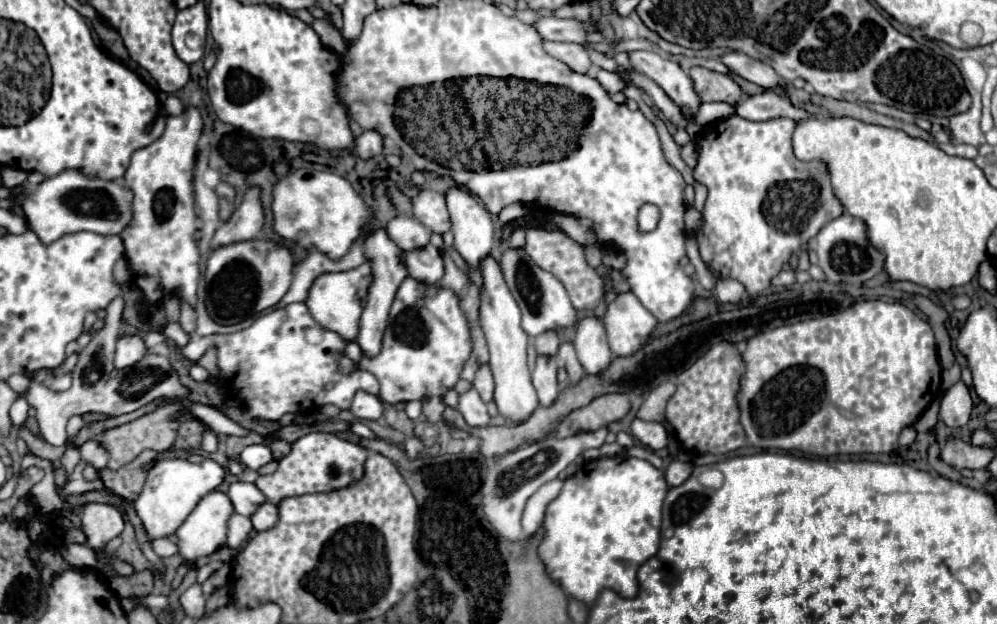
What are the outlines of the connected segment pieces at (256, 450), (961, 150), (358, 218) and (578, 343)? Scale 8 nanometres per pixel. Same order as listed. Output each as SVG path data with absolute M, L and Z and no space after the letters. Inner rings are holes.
M257 444L257 446L247 446L247 448L241 452L239 460L241 460L247 468L251 468L251 470L259 470L259 468L265 466L267 462L271 462L273 456L271 456L269 446Z
M943 144L941 148L943 148L947 154L951 154L951 156L963 156L963 158L975 158L975 152L977 152L975 146L967 146L967 144L959 144L959 146Z
M295 172L295 174L279 180L273 190L273 214L275 214L275 232L281 238L299 242L303 246L309 246L311 250L325 252L333 260L347 254L351 244L359 236L365 234L363 228L367 228L371 222L371 210L367 208L363 198L355 194L355 190L351 188L351 184L345 178L331 174L331 172L307 172L305 176L301 172Z
M583 316L575 324L575 340L573 346L577 350L579 362L583 364L585 372L603 372L611 362L611 350L607 344L603 320L597 316Z

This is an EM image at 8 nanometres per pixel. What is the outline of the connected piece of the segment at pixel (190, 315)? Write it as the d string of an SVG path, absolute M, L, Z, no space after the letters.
M181 300L181 320L179 320L181 328L183 328L187 334L193 334L193 332L195 332L195 322L197 322L195 310L193 310L185 300Z

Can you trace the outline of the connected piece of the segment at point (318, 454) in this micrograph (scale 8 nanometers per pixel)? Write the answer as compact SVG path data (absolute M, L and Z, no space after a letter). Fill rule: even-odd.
M311 432L301 436L297 442L293 442L291 452L283 460L279 460L279 468L269 476L259 476L255 480L255 486L273 504L279 504L287 496L331 492L335 488L343 488L359 480L359 476L363 476L365 460L367 460L367 450L361 448L359 444L351 444L327 432Z

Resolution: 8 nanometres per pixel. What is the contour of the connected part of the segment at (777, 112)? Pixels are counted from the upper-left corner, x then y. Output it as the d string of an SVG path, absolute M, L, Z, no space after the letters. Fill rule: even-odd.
M763 92L759 96L749 96L745 102L737 104L737 114L747 120L773 120L773 118L791 118L801 120L809 116L805 110L795 108L787 98L775 92Z

